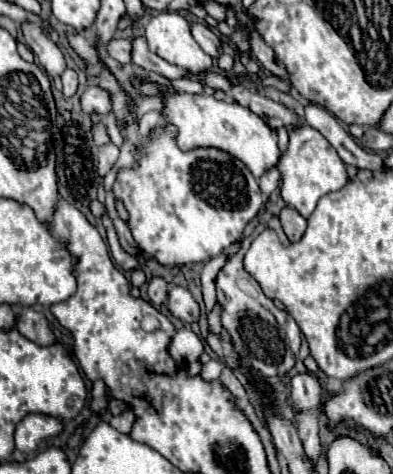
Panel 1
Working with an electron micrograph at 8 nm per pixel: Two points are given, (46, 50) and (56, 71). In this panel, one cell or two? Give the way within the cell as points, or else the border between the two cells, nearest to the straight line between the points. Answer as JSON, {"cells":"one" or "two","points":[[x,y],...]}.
{"cells":"one","points":[[53,61]]}

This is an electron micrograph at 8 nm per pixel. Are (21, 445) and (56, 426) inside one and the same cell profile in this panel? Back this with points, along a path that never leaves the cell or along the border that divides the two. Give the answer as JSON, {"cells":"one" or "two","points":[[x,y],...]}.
{"cells":"one","points":[[24,445],[40,434]]}

